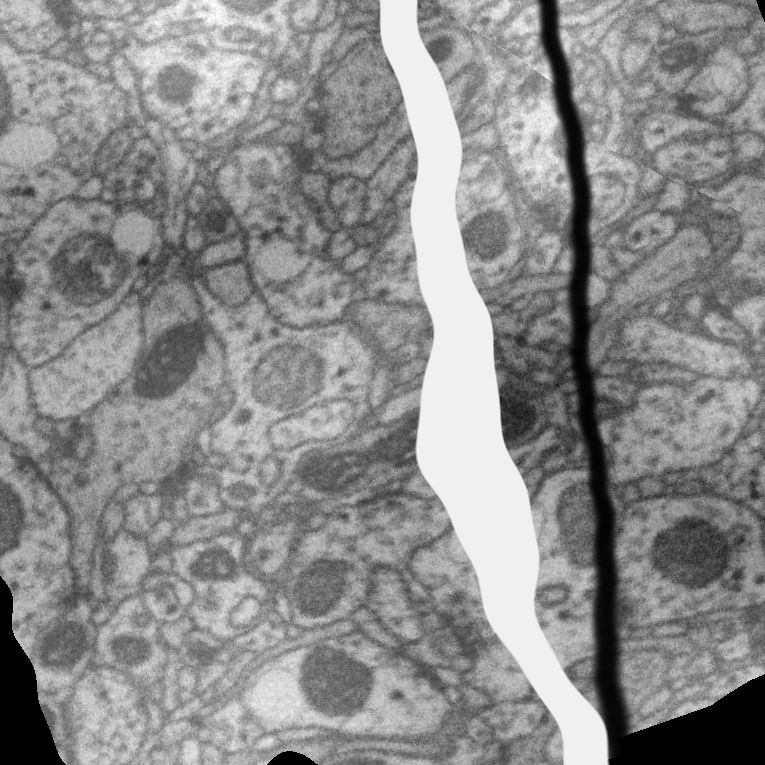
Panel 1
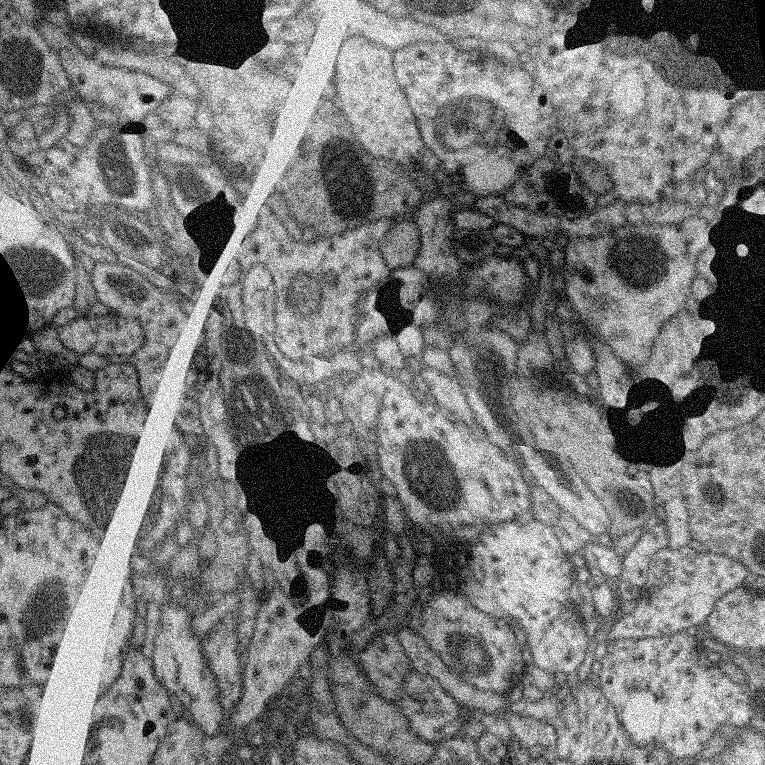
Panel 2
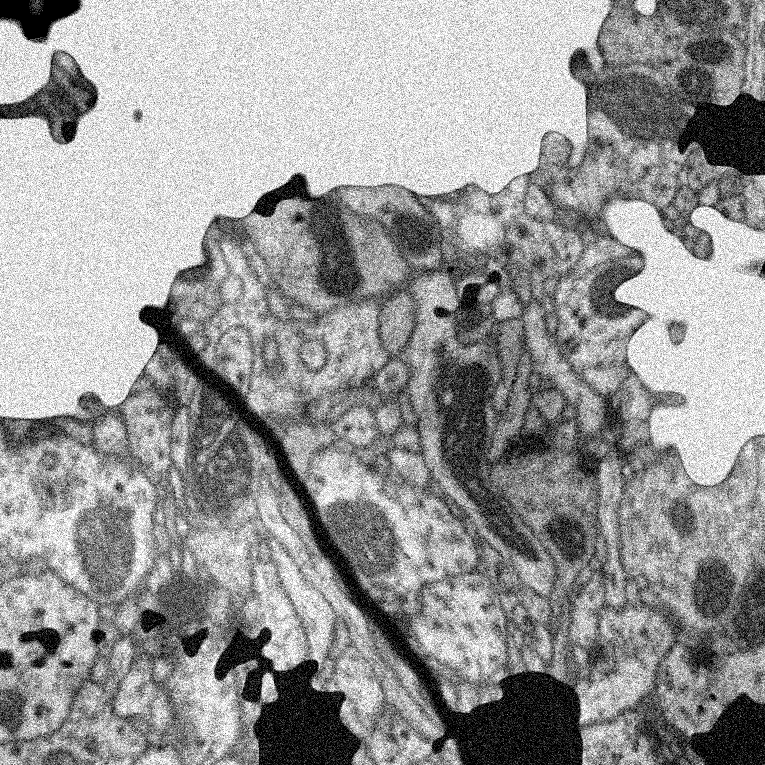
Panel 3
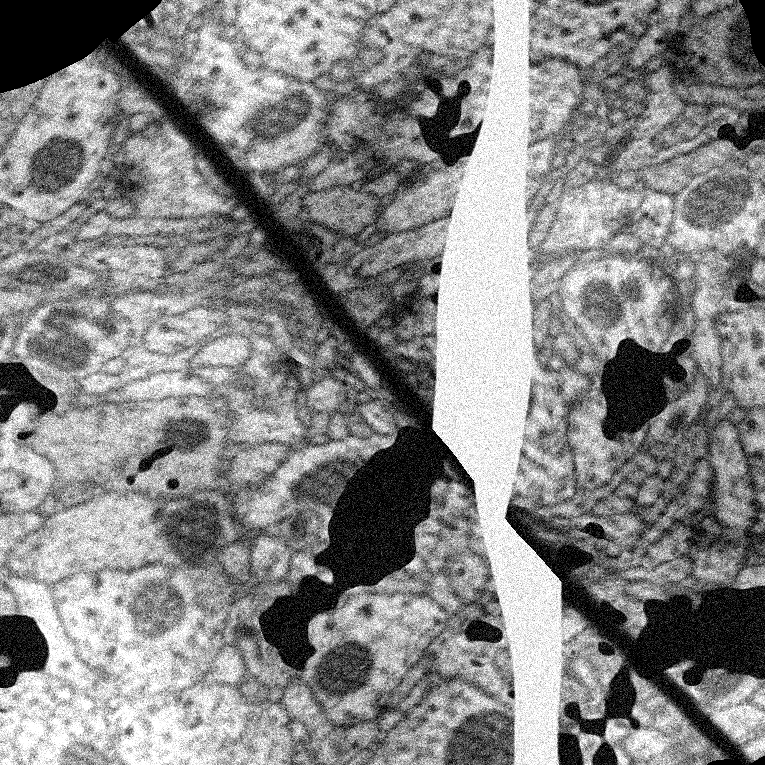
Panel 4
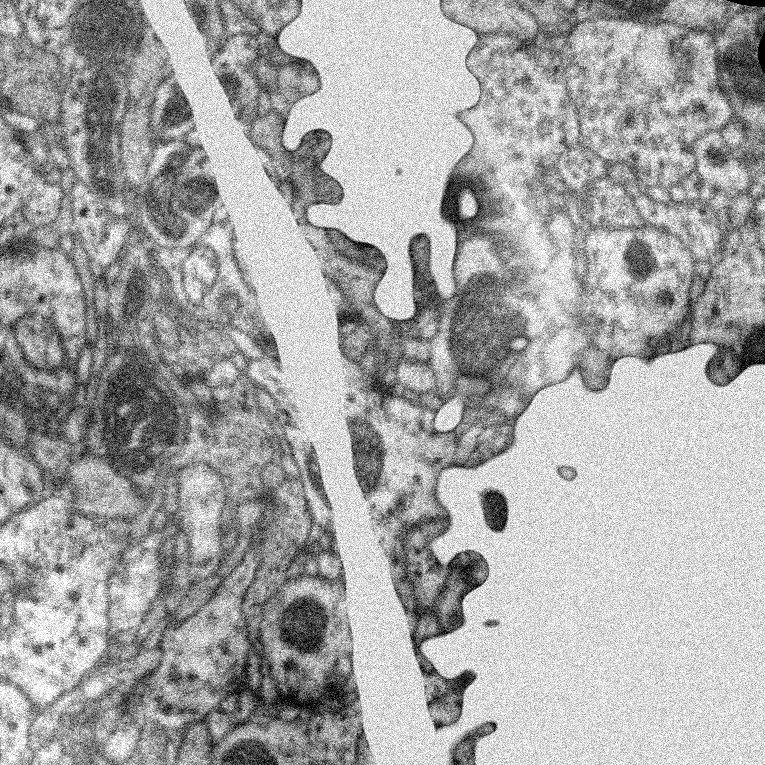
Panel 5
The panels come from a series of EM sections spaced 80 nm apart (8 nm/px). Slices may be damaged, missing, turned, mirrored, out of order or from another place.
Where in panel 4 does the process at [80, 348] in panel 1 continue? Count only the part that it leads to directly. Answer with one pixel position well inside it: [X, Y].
[118, 529]

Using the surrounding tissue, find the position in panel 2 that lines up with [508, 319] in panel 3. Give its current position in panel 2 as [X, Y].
[512, 249]

